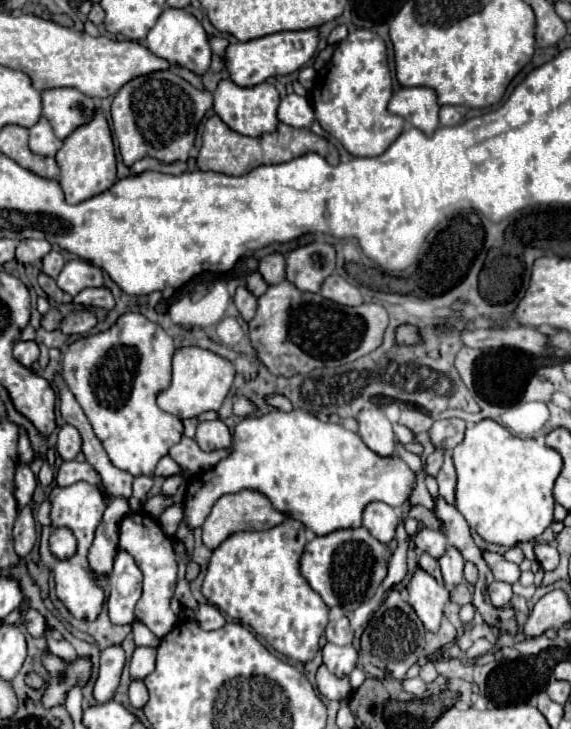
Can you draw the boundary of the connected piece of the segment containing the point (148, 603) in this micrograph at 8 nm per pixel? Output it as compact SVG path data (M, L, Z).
M139 512L139 516L125 516L121 520L121 532L119 532L119 550L133 556L135 564L143 572L143 594L135 606L135 616L139 622L143 622L157 638L163 638L175 624L177 616L171 610L171 598L175 590L175 572L177 572L177 556L171 546L171 540L161 530L159 522Z

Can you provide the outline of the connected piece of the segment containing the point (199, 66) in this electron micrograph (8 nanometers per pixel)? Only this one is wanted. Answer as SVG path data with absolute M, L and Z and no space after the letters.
M165 6L157 24L147 34L145 44L155 56L165 58L177 66L185 66L195 74L203 74L211 64L211 46L207 40L207 32L201 26L201 22L193 14L189 14L185 8L167 8Z

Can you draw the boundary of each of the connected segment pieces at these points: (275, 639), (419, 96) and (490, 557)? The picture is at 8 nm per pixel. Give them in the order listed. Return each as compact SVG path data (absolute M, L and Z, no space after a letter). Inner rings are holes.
M287 518L279 526L261 532L233 532L211 552L201 584L209 604L251 626L273 650L307 662L319 650L319 638L327 626L327 604L299 574L299 558L307 542L307 530L299 520Z
M401 88L389 100L389 110L397 116L403 116L427 136L431 136L439 126L439 102L433 88Z
M481 550L481 556L487 562L495 580L503 580L503 582L509 582L509 584L515 584L519 580L519 576L521 576L519 566L513 564L513 562L507 562L503 554L491 552L491 550Z

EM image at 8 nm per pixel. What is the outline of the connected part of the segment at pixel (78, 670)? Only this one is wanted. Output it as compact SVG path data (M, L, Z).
M47 654L43 656L45 668L51 672L51 680L47 688L43 690L43 706L51 708L57 704L63 704L67 698L67 692L73 684L85 684L89 680L91 664L87 658L77 658L75 664L65 664L61 658Z

